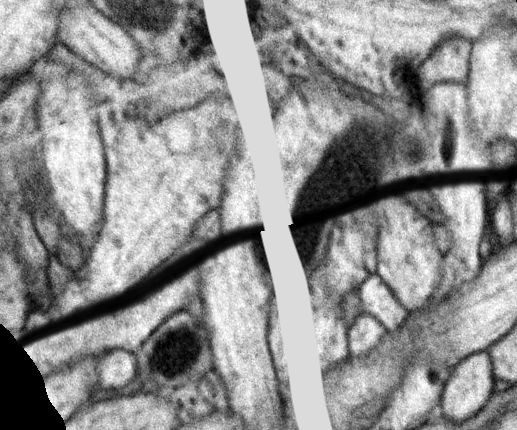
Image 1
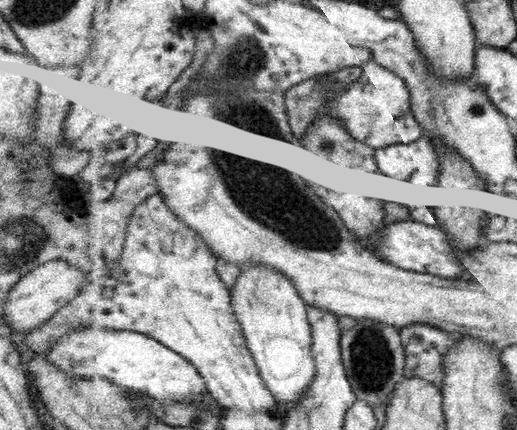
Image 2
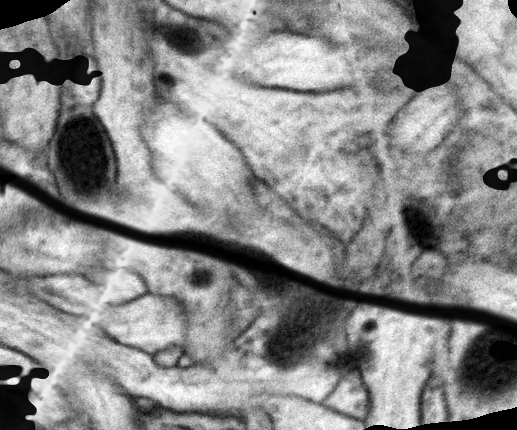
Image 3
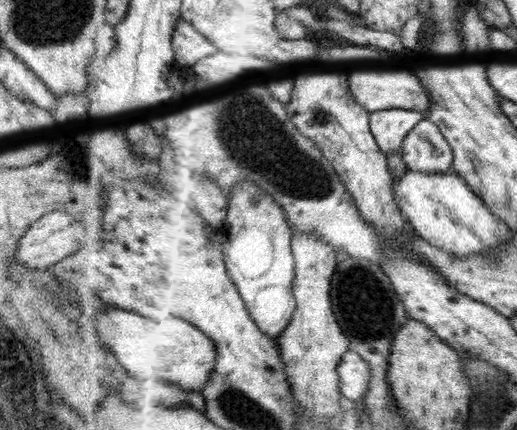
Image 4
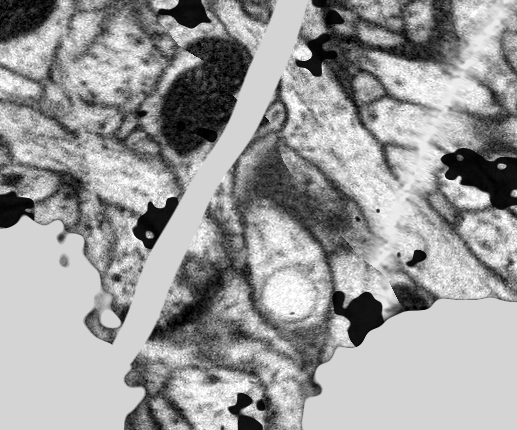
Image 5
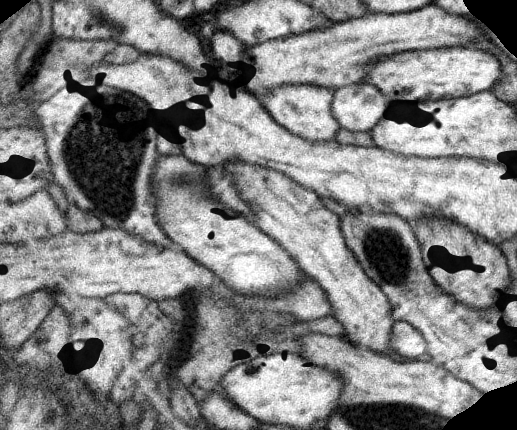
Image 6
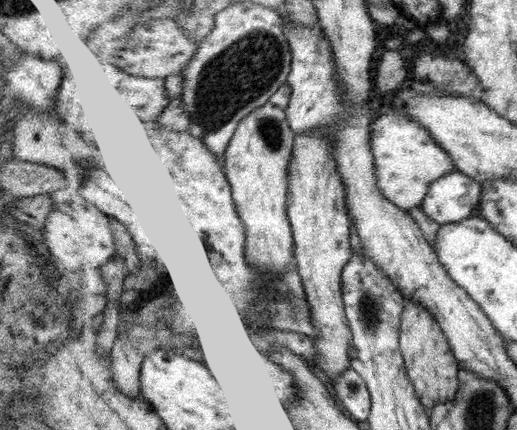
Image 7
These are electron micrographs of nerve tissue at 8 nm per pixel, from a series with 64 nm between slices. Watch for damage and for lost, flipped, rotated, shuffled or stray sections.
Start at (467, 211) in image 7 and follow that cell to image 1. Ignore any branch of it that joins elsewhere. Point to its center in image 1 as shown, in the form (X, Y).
(365, 333)

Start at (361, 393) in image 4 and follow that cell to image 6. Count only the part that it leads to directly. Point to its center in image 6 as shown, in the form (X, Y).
(407, 340)

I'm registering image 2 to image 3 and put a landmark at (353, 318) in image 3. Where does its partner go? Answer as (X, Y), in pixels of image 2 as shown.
(185, 59)

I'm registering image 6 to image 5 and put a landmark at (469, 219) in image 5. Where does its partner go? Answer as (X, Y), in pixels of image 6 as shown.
(373, 130)

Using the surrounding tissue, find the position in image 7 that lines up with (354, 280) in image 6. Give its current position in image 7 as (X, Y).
(334, 312)

